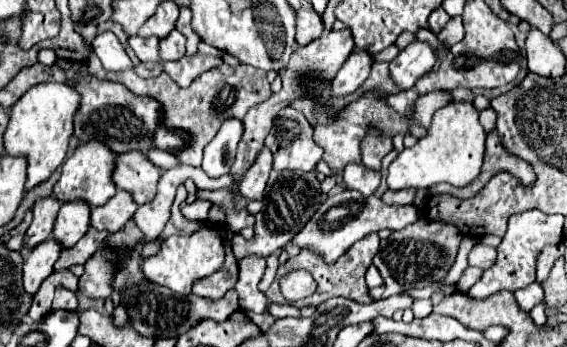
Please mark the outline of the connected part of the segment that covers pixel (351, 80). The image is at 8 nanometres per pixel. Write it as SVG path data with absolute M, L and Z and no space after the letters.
M358 49L350 55L350 59L346 59L346 63L340 67L338 75L332 81L332 89L330 95L332 97L346 97L350 93L354 93L370 75L370 67L372 67L372 55L366 49Z

